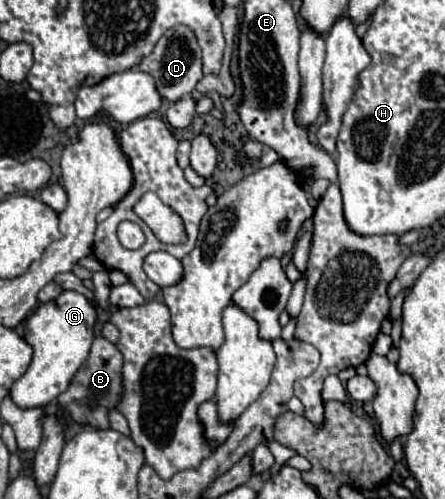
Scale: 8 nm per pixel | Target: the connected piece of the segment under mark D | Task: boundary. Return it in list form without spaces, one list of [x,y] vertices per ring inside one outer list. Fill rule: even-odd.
[[[177,24],[171,26],[155,44],[155,50],[143,58],[141,70],[153,74],[155,82],[157,82],[157,90],[165,100],[179,100],[187,94],[191,94],[197,86],[197,82],[203,78],[203,56],[201,56],[201,46],[197,42],[195,32],[189,26]]]

